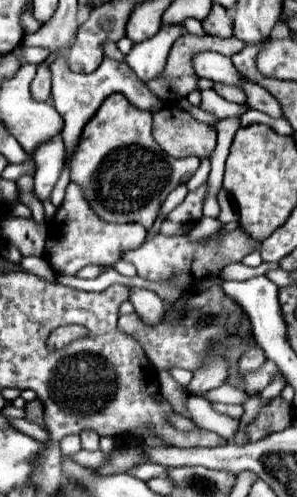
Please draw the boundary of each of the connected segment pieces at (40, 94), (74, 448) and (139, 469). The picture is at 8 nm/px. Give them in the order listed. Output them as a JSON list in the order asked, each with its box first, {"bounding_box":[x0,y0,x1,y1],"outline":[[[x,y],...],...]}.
[{"bounding_box":[31,66,51,102],"outline":[[[41,66],[37,70],[37,76],[31,82],[31,96],[37,102],[47,102],[47,98],[51,96],[51,70]]]},{"bounding_box":[59,436,81,456],"outline":[[[65,436],[61,442],[59,442],[59,448],[65,456],[71,456],[71,454],[77,454],[81,450],[81,442],[79,442],[79,436]]]},{"bounding_box":[127,462,167,480],"outline":[[[145,462],[145,464],[139,464],[139,466],[133,466],[131,470],[127,470],[131,476],[139,478],[139,480],[151,480],[155,476],[163,476],[167,472],[165,466],[159,466],[159,464],[153,464],[153,462]]]}]

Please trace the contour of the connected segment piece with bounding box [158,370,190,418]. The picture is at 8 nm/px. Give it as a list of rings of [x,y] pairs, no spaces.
[[[162,370],[158,372],[158,380],[161,393],[172,405],[173,410],[186,418],[190,418],[185,407],[188,394],[174,381],[169,371]]]

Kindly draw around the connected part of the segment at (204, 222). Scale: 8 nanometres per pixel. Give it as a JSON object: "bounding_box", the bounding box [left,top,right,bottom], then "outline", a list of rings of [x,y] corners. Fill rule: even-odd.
{"bounding_box":[187,218,223,242],"outline":[[[201,218],[199,222],[195,222],[195,224],[191,226],[191,230],[187,232],[187,236],[189,236],[191,242],[199,242],[199,240],[215,234],[221,226],[223,226],[223,224],[217,222],[217,220],[213,220],[213,218]]]}

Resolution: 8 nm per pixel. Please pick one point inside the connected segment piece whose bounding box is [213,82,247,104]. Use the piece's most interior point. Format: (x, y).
(232, 93)

